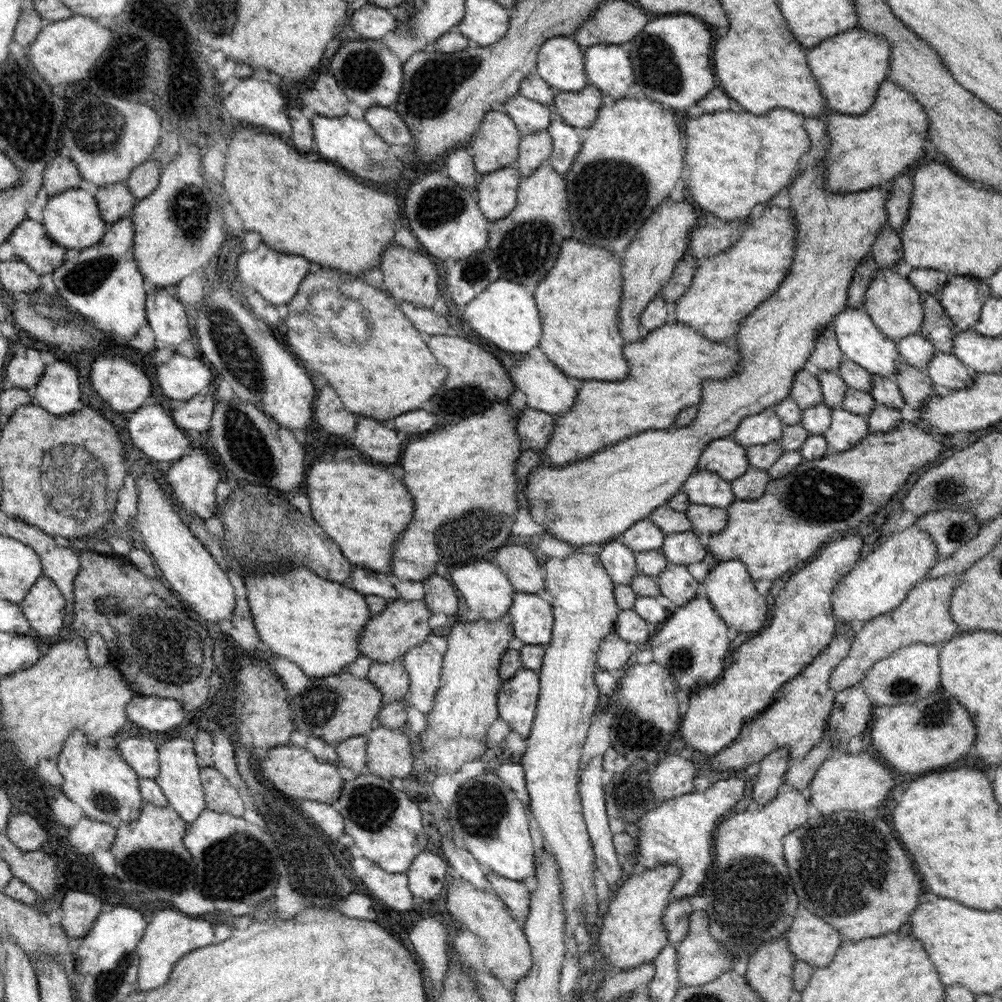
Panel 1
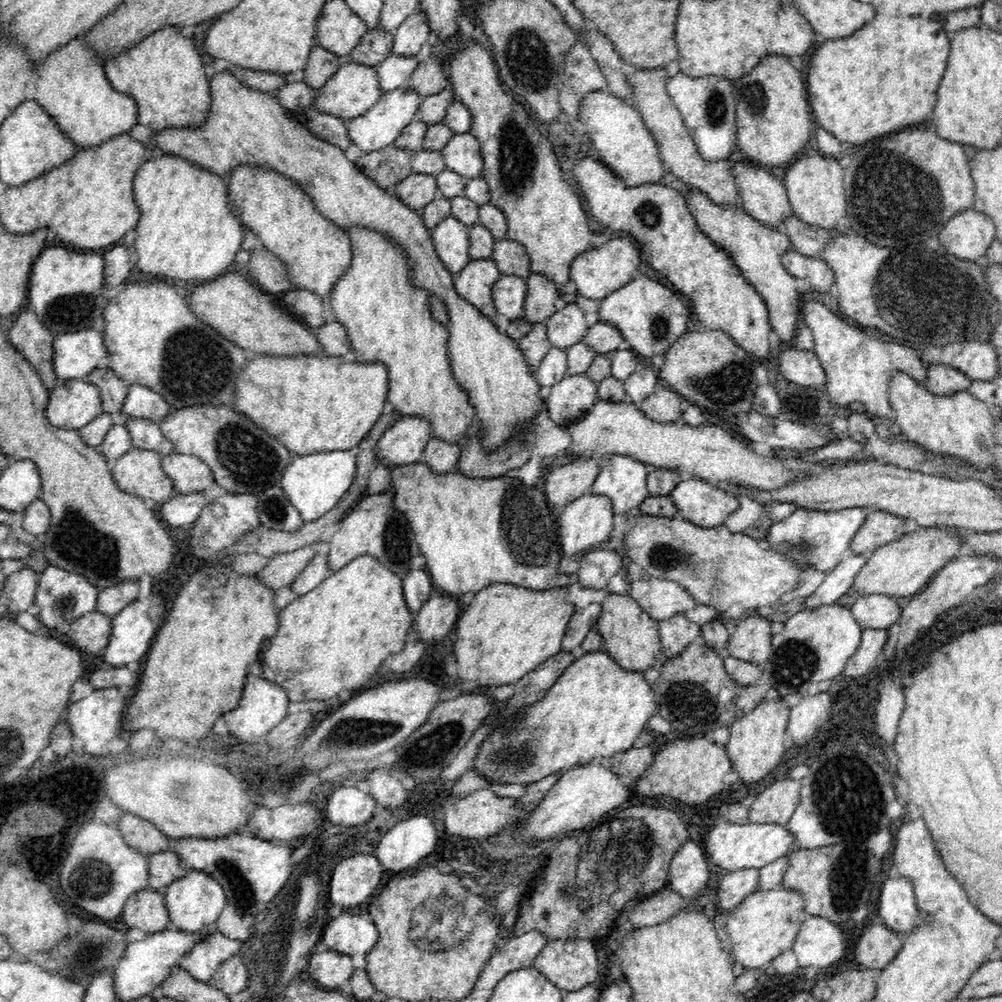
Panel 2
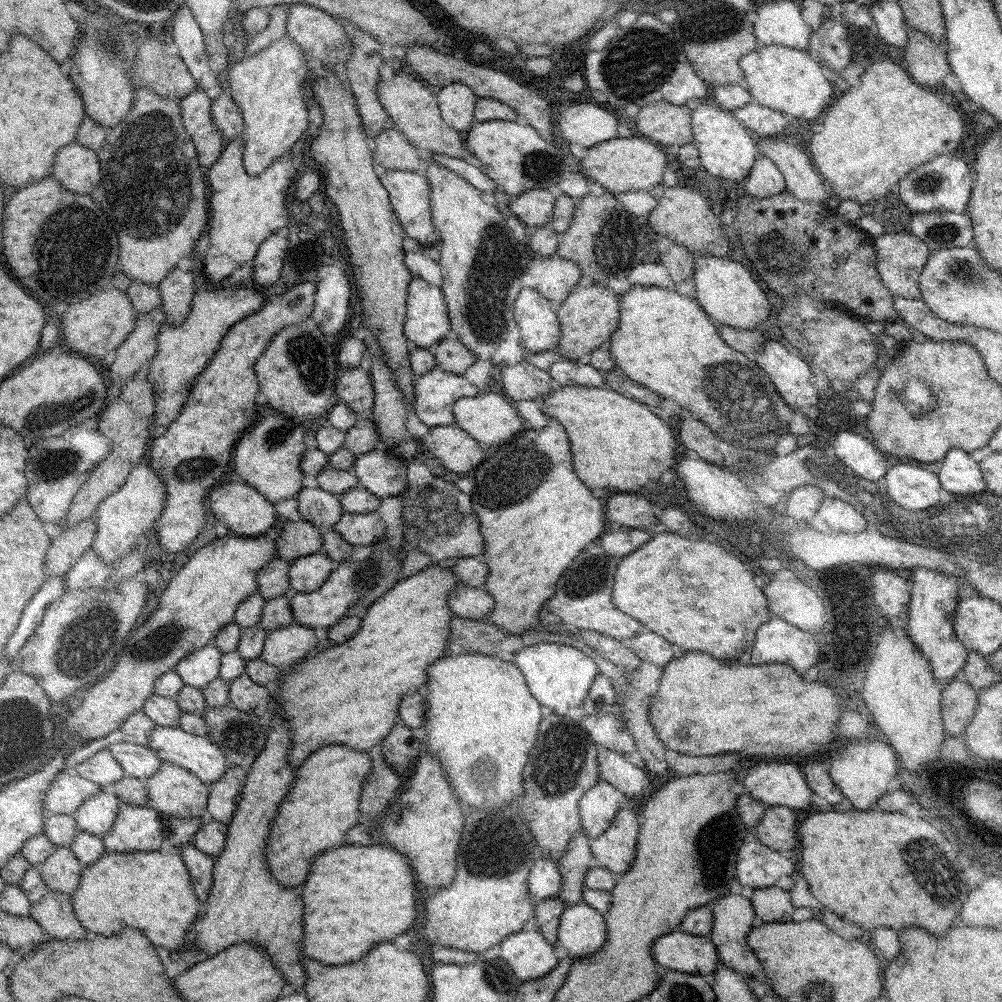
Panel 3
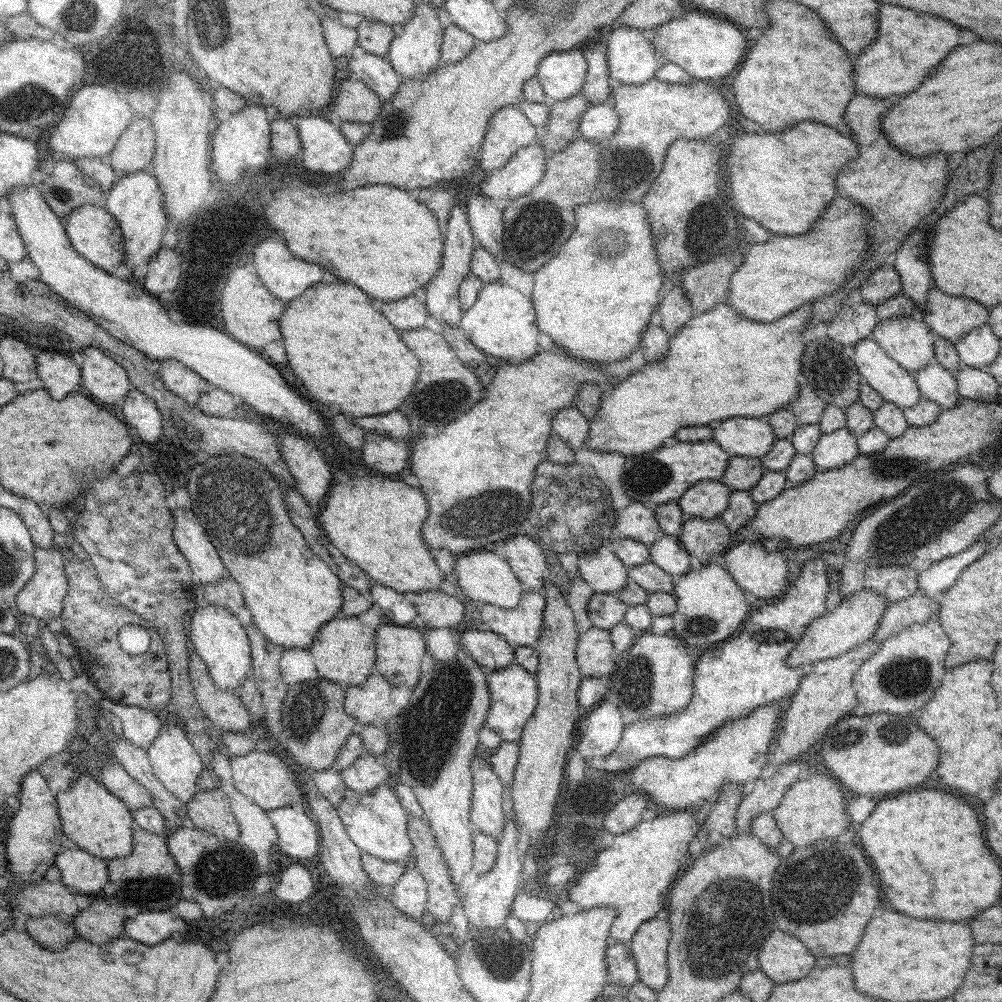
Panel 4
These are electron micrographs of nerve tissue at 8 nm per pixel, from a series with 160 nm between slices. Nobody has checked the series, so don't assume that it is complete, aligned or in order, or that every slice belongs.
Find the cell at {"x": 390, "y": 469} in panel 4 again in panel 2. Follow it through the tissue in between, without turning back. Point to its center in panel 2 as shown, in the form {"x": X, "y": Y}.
{"x": 433, "y": 622}

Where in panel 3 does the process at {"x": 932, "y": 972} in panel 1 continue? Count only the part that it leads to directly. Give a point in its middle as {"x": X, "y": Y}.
{"x": 20, "y": 108}

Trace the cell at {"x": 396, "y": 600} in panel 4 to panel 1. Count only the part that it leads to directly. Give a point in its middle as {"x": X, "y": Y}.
{"x": 367, "y": 582}

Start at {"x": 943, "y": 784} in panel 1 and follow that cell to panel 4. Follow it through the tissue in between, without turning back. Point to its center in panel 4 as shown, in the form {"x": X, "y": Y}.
{"x": 927, "y": 847}

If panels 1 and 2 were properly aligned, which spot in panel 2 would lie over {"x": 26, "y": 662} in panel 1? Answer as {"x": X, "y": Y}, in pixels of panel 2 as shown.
{"x": 625, "y": 987}

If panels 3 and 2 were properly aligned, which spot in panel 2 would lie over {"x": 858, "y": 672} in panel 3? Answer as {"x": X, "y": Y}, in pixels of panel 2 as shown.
{"x": 202, "y": 761}

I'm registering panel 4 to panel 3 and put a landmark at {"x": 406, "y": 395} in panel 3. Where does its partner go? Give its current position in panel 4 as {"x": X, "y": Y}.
{"x": 556, "y": 632}

